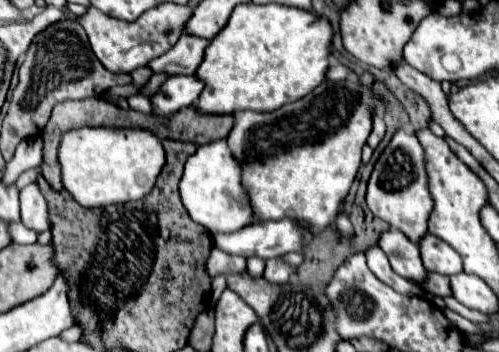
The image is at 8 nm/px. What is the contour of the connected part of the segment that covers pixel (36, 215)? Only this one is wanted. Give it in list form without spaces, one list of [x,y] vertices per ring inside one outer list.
[[[28,184],[26,188],[20,190],[20,214],[22,214],[22,224],[34,232],[44,232],[50,228],[48,222],[48,210],[46,210],[46,200],[38,192],[36,184]]]

